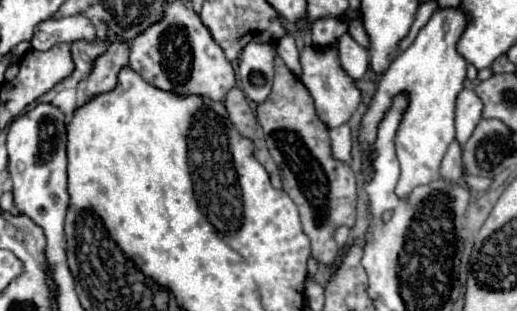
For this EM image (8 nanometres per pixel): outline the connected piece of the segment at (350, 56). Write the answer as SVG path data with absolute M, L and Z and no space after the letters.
M348 33L345 37L340 37L337 41L340 62L342 68L354 78L360 80L368 66L370 66L370 58L368 58L368 50L362 48Z

